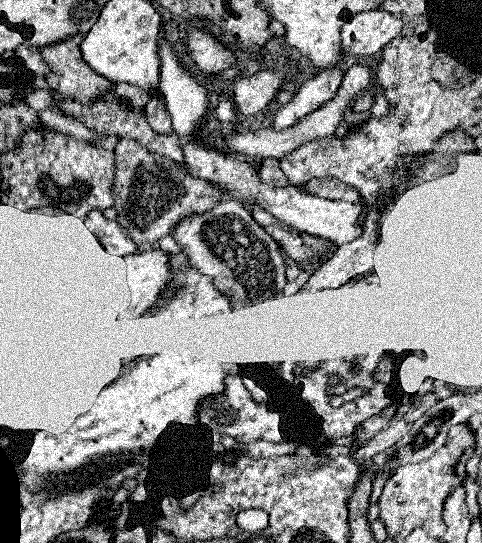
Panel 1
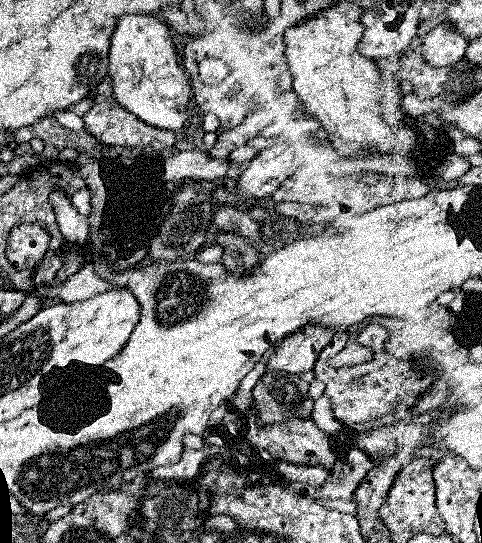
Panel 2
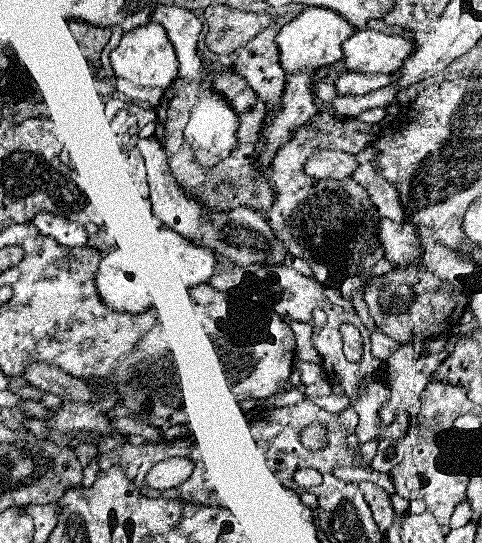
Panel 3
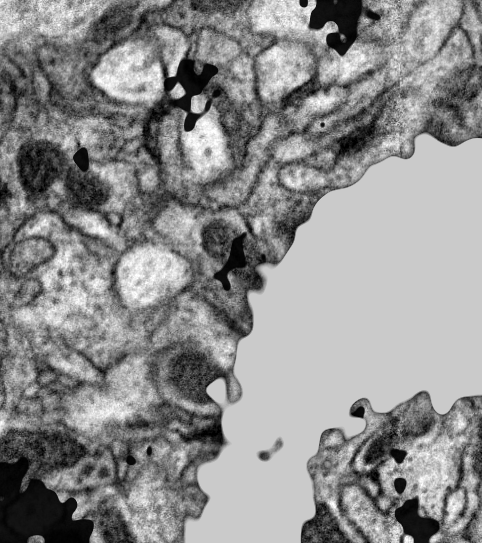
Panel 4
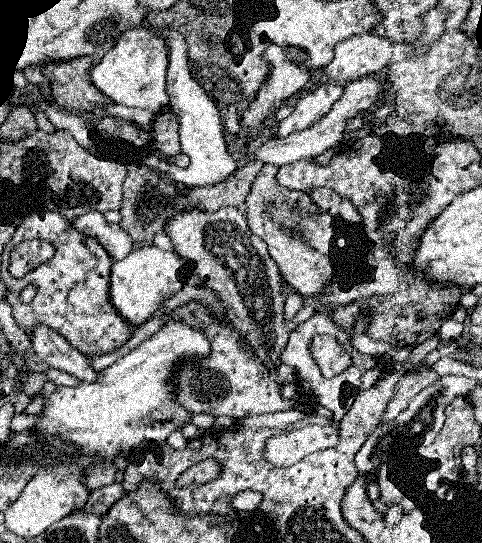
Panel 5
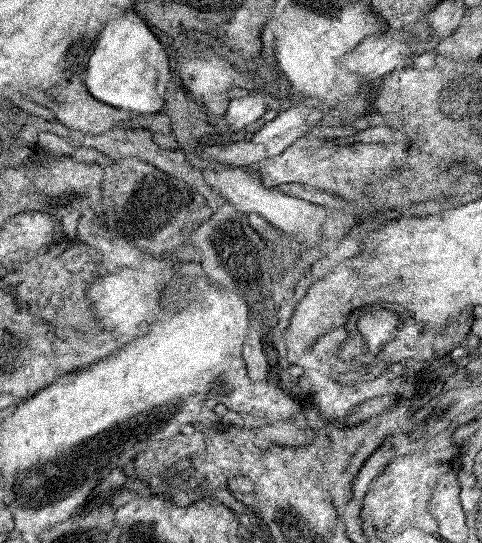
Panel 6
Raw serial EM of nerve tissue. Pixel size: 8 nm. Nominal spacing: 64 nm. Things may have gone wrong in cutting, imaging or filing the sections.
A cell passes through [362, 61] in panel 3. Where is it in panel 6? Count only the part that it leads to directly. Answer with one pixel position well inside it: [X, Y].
[378, 55]

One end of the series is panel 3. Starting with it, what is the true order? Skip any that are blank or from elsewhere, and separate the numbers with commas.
3, 4, 5, 1, 6, 2

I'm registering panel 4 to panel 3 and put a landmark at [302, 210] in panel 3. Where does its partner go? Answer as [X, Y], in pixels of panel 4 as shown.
[279, 222]

